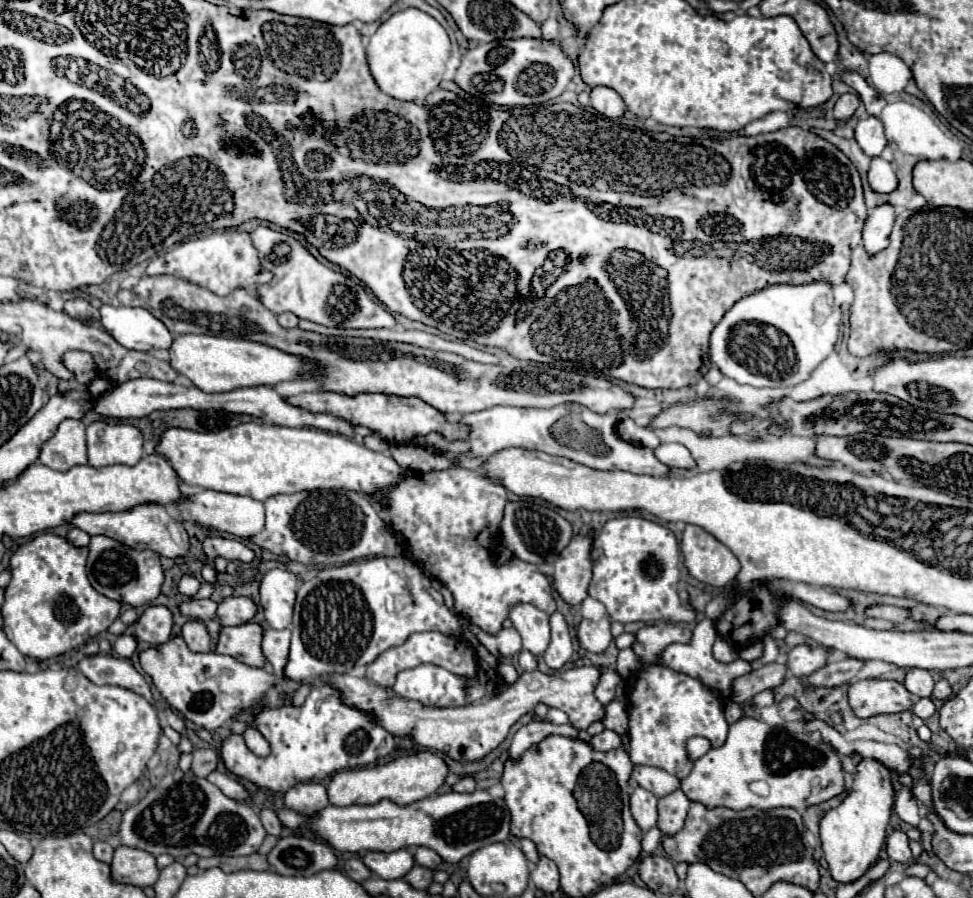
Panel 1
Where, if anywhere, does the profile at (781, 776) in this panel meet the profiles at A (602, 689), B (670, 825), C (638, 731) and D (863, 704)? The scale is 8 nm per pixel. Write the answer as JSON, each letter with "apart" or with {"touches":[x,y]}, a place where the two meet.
{"A":"apart","B":{"touches":[684,794]},"C":{"touches":[724,740]},"D":"apart"}

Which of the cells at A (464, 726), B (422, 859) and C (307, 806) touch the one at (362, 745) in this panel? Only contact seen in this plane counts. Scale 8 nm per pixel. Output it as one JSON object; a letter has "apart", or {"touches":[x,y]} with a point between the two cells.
{"A":{"touches":[361,710]},"B":"apart","C":{"touches":[300,782]}}

